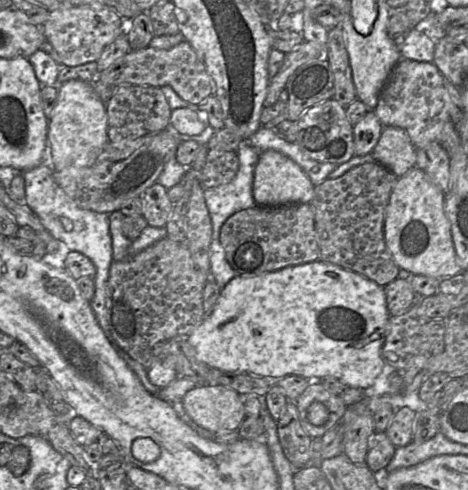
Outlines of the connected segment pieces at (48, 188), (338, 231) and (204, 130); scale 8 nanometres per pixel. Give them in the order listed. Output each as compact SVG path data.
M38 165L32 169L21 172L25 181L25 204L39 217L45 229L63 244L67 251L76 251L88 257L96 267L93 278L95 295L90 302L94 315L101 327L106 339L135 373L144 388L152 395L157 395L159 387L153 385L147 376L148 369L133 360L114 340L109 330L107 301L107 282L109 269L112 264L112 239L109 230L109 214L98 213L78 207L59 187L53 177L52 167Z
M364 163L351 168L335 179L326 179L315 186L311 204L314 209L315 231L320 249L320 260L359 273L380 286L398 278L399 267L389 251L384 238L385 209L398 177L378 163Z
M177 108L171 111L170 126L173 127L183 139L197 140L207 144L209 137L215 132L210 128L198 110Z

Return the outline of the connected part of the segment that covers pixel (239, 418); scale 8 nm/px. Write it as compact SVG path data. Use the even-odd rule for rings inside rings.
M199 385L190 389L182 403L199 426L216 433L238 430L245 418L241 395L223 385Z

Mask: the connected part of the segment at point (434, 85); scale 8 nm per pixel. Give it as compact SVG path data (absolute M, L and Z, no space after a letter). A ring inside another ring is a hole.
M399 60L379 95L374 112L383 126L406 130L416 148L432 141L441 143L443 128L451 120L451 99L443 75L433 62Z

